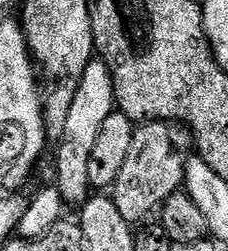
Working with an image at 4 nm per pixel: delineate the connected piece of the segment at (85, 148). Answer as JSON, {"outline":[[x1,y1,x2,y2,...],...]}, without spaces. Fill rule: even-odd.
{"outline":[[93,58,90,66,86,66,86,74,82,74,82,82,74,94,74,102,70,106,70,114,66,114,66,126,62,133,64,141,56,152,55,187,60,189,60,197,65,205,79,206,90,195,90,153,94,150,94,141,110,114,117,111,116,91,112,81,112,69,99,58]]}

